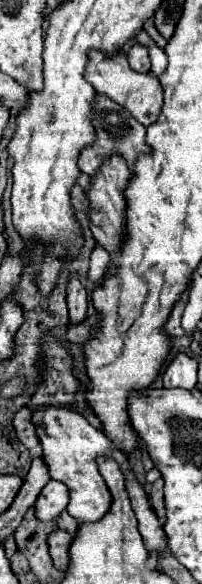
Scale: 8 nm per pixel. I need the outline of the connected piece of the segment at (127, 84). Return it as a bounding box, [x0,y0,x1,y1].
[86,51,162,127]

